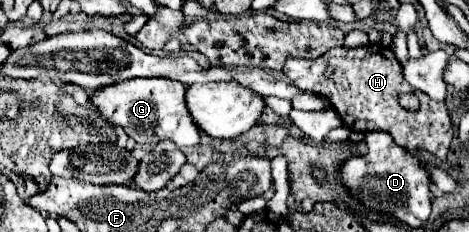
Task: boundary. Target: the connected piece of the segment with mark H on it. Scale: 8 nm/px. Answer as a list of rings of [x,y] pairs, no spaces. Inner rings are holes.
[[[369,44],[363,48],[331,48],[323,58],[317,60],[303,60],[303,58],[291,58],[283,74],[291,84],[295,84],[301,90],[315,90],[317,84],[321,84],[321,92],[339,112],[343,124],[351,130],[371,132],[371,130],[383,130],[393,136],[395,144],[407,148],[407,150],[419,150],[425,148],[433,152],[437,158],[445,160],[449,152],[449,144],[453,138],[451,118],[445,102],[431,100],[425,92],[415,90],[403,76],[403,68],[397,62],[391,48],[383,44]],[[333,68],[333,74],[327,78],[325,70]],[[399,94],[415,94],[419,98],[419,110],[405,110],[397,96]]]

